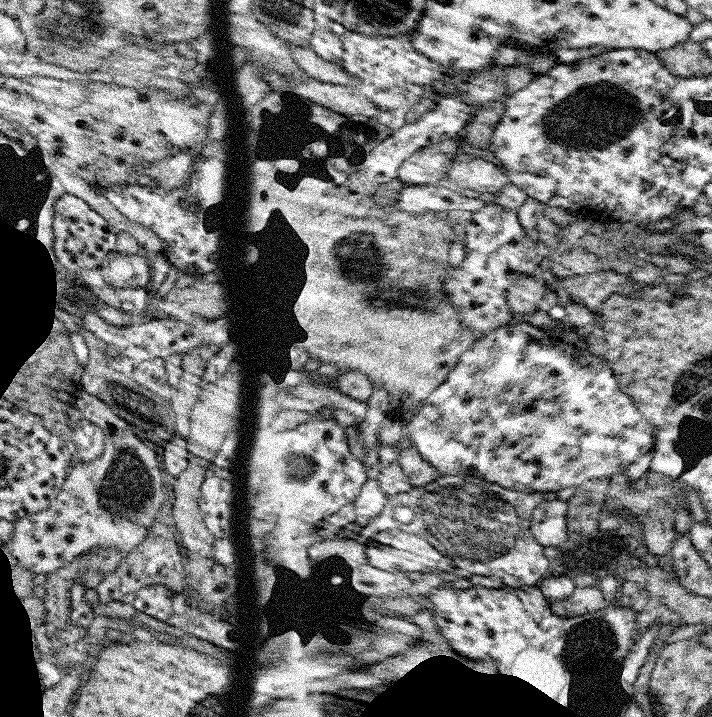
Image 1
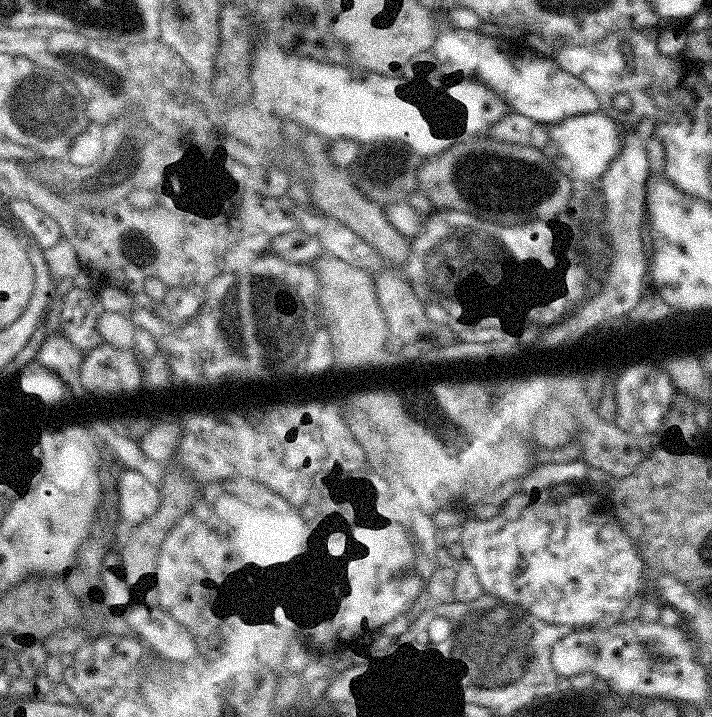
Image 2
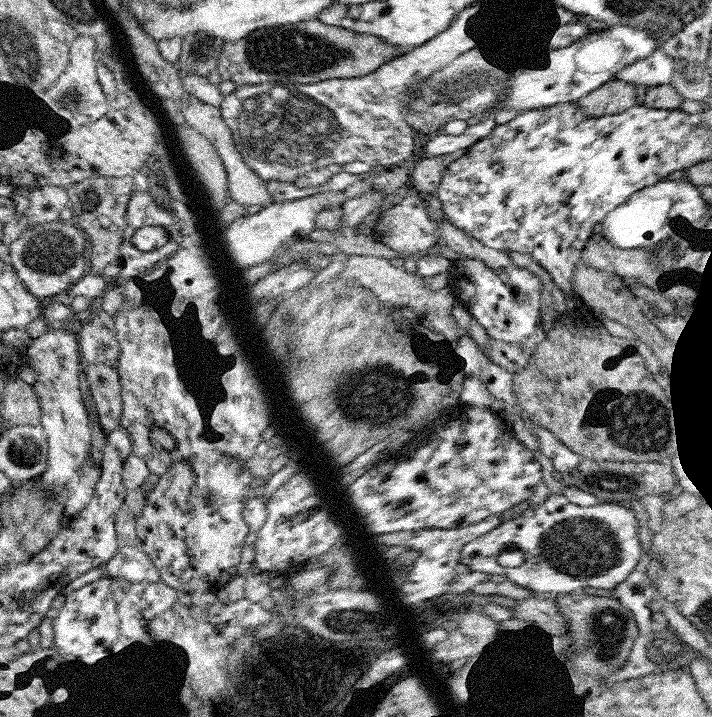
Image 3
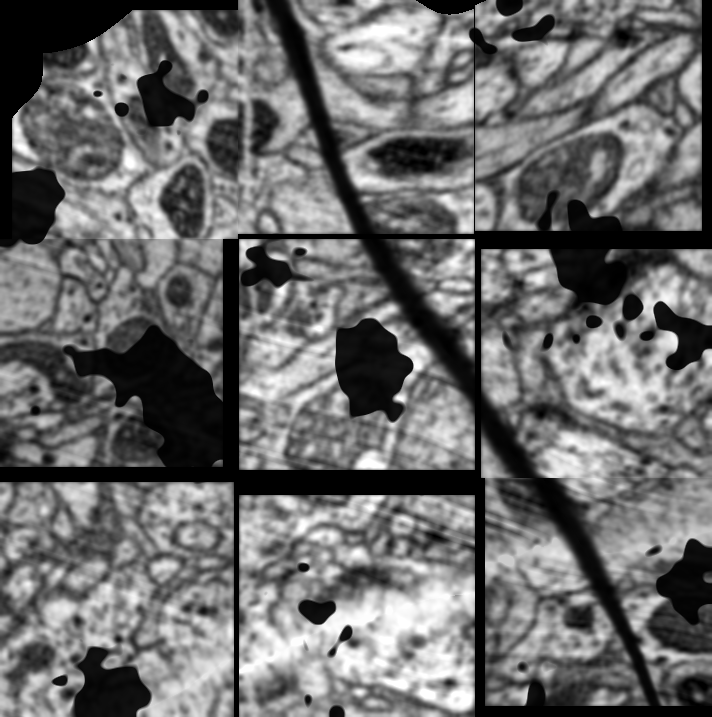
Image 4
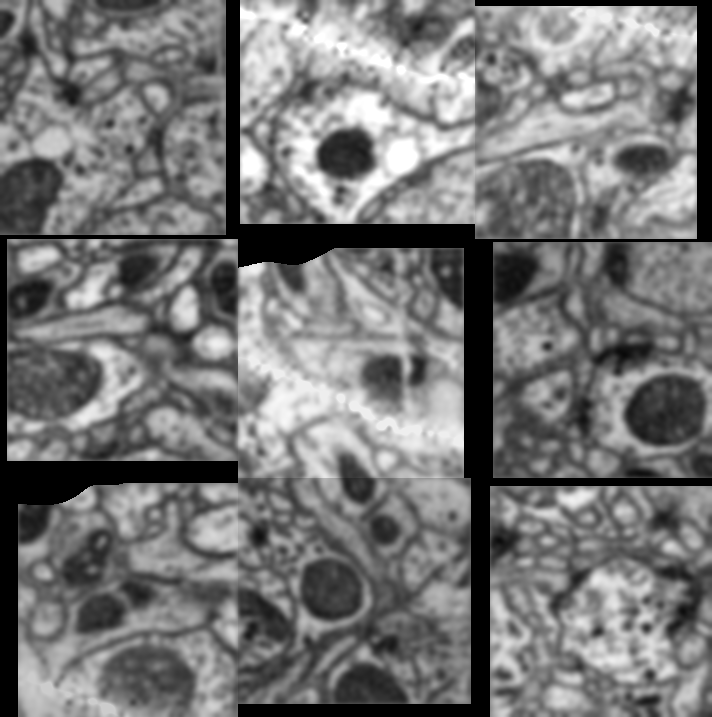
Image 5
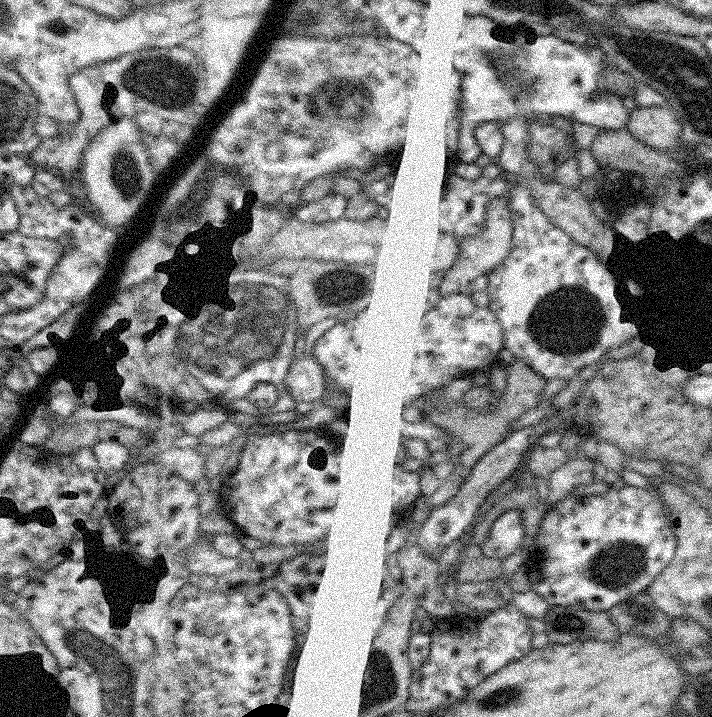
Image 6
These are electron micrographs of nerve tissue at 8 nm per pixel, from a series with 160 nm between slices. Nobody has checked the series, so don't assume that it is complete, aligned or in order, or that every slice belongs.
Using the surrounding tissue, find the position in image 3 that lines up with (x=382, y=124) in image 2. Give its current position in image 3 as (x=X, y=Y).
(x=193, y=29)

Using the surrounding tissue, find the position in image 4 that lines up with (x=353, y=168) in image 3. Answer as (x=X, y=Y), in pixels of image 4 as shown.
(x=446, y=283)

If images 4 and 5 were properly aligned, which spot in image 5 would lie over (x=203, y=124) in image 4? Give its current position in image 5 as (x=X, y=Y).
(x=345, y=359)

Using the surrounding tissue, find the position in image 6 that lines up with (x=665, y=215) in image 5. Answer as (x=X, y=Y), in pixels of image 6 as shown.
(x=427, y=350)

